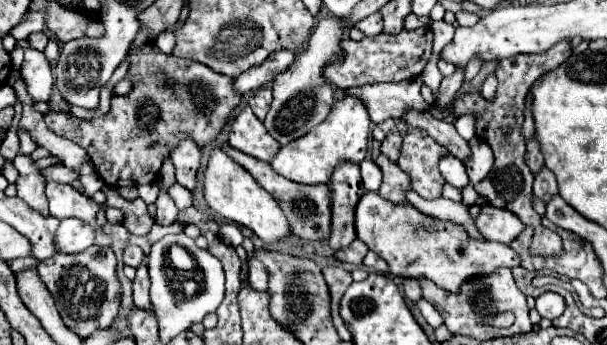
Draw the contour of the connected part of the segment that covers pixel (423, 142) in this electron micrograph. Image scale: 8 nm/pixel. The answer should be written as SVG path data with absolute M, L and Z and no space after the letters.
M411 131L403 139L397 165L411 177L411 189L417 195L437 199L445 185L445 179L439 173L439 161L445 155L449 155L449 151L435 139L423 137L421 131Z

